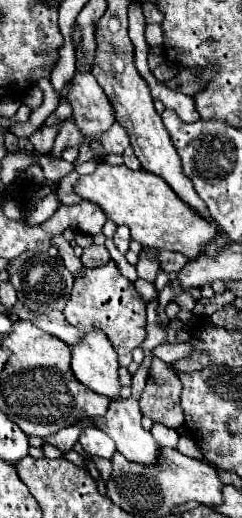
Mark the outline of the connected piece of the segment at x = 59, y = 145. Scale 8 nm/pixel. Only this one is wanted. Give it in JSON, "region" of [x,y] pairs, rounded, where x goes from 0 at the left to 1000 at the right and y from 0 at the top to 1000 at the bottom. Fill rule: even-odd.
{"region":[[[285,230],[285,234],[269,234],[269,237],[260,237],[260,245],[252,245],[252,253],[244,253],[236,268],[227,268],[219,292],[211,292],[202,299],[211,299],[211,303],[227,303],[227,307],[244,307],[260,288],[277,288],[277,284],[318,284],[335,272],[343,272],[335,253],[326,253],[326,249],[318,249],[318,241],[302,237],[302,230]]]}

